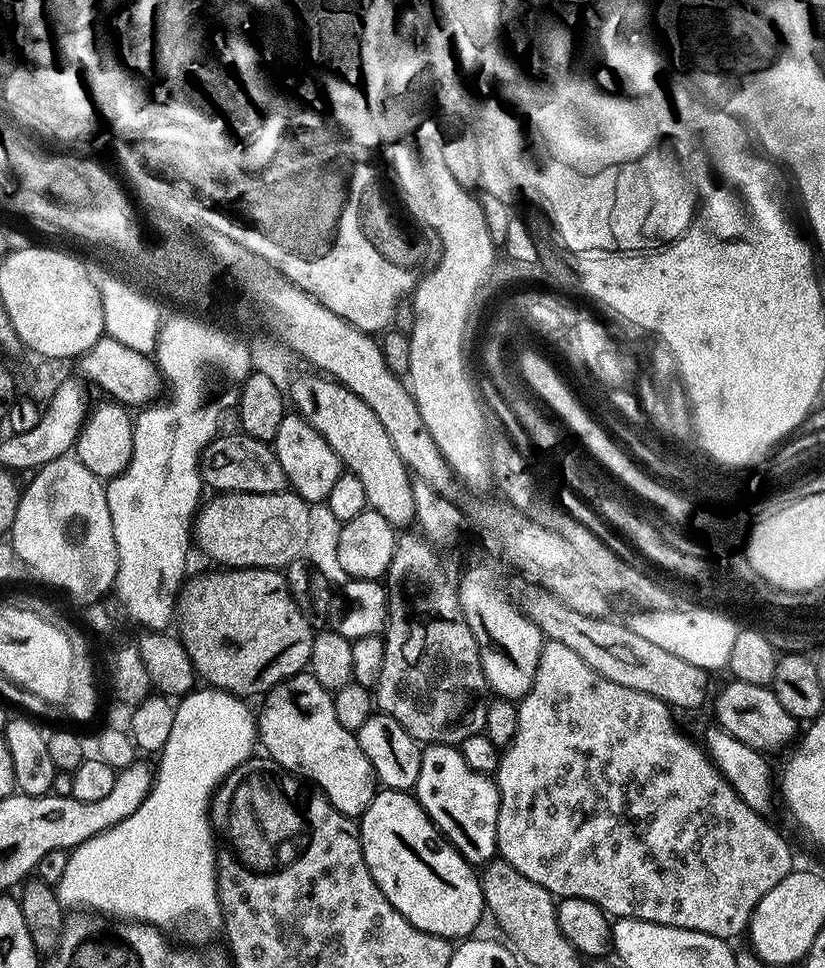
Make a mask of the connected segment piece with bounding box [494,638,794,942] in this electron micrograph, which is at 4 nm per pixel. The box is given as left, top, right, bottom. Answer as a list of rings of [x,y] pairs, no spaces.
[[[548,638],[541,643],[540,657],[538,658],[538,666],[536,667],[536,677],[534,678],[534,686],[532,693],[525,703],[522,705],[522,711],[519,713],[519,733],[515,737],[514,743],[511,745],[508,757],[504,761],[499,761],[498,767],[494,772],[494,779],[496,782],[496,790],[498,799],[496,801],[496,848],[503,856],[508,858],[522,872],[528,874],[530,878],[534,878],[534,882],[538,882],[550,890],[552,895],[559,898],[561,896],[577,896],[578,898],[590,898],[590,902],[598,902],[598,906],[608,916],[611,916],[613,921],[620,922],[620,920],[632,920],[633,925],[636,926],[658,926],[659,928],[677,928],[678,930],[686,930],[694,934],[702,934],[711,940],[719,940],[721,942],[728,942],[731,936],[736,936],[740,931],[747,929],[751,925],[753,917],[756,916],[756,910],[762,898],[766,898],[766,894],[770,894],[770,890],[774,890],[774,886],[778,886],[778,882],[782,882],[782,878],[786,878],[794,870],[792,864],[792,856],[794,860],[794,852],[788,849],[788,844],[783,840],[781,833],[772,828],[770,824],[763,824],[760,820],[755,820],[750,814],[750,810],[746,810],[746,806],[742,802],[742,798],[735,792],[734,786],[725,778],[720,772],[715,762],[711,760],[710,754],[699,743],[696,744],[690,737],[684,733],[684,728],[680,725],[680,716],[682,716],[681,709],[675,708],[670,702],[658,699],[657,696],[651,696],[649,692],[643,692],[637,688],[626,686],[622,682],[618,682],[614,678],[610,678],[610,674],[598,667],[593,660],[586,654],[582,654],[582,650],[578,650],[570,642],[565,640],[557,640],[555,638]]]

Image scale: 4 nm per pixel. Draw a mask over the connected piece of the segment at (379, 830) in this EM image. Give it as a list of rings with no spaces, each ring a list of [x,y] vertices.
[[[381,787],[355,821],[370,882],[390,914],[431,940],[459,942],[477,935],[482,913],[473,861],[428,819],[407,791]]]

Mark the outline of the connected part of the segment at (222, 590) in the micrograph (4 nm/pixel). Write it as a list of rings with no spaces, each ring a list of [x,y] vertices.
[[[196,566],[193,570],[185,571],[184,577],[180,580],[180,589],[176,595],[176,605],[172,611],[172,626],[170,629],[171,639],[176,641],[182,654],[186,654],[186,662],[198,674],[198,678],[204,686],[227,695],[232,698],[240,696],[267,697],[268,693],[274,691],[282,682],[294,678],[298,674],[309,671],[312,659],[310,658],[310,646],[312,645],[312,633],[314,625],[312,619],[302,610],[302,602],[298,602],[298,594],[294,594],[294,586],[290,586],[290,578],[287,571],[274,568],[213,568],[208,566]]]

